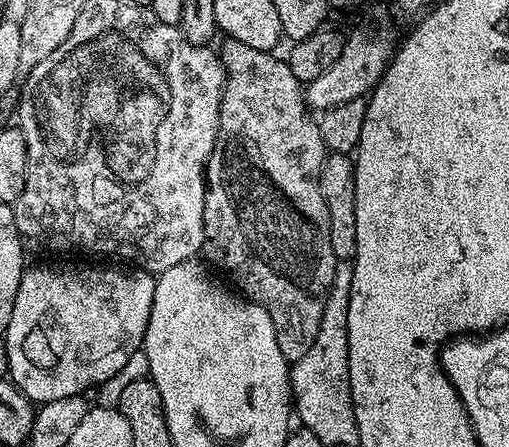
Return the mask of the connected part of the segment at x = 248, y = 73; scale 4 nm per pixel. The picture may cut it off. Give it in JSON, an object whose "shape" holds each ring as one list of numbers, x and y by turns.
{"shape":[[229,38,221,42,226,85,218,111,216,142,210,161,206,163,201,255,230,275,229,283,245,299,268,310,268,318,272,318,272,326,276,326,280,354,284,354,287,362,293,362,308,354,308,346,312,346,316,338,325,298,334,277,336,261,328,230,328,206,324,206,324,194,320,194,318,185,328,149,324,146,324,138,320,138,318,120,310,117,313,116,311,109,306,107,304,86,296,74,292,74,285,59,277,60,273,51,256,50]]}

